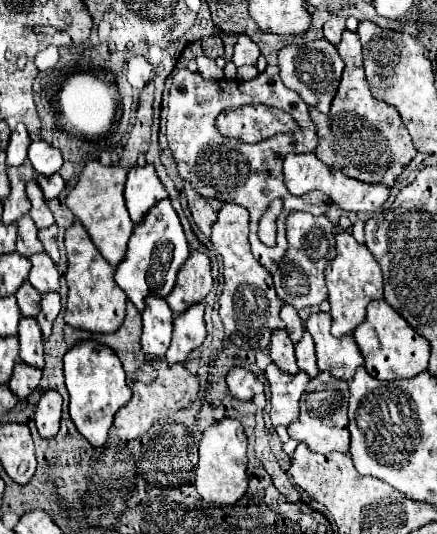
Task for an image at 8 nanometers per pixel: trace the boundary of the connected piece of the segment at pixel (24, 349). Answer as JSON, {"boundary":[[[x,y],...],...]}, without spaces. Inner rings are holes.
{"boundary":[[[22,318],[18,326],[18,338],[20,338],[20,360],[42,368],[44,366],[44,352],[42,352],[42,332],[38,328],[38,322],[34,318]]]}

